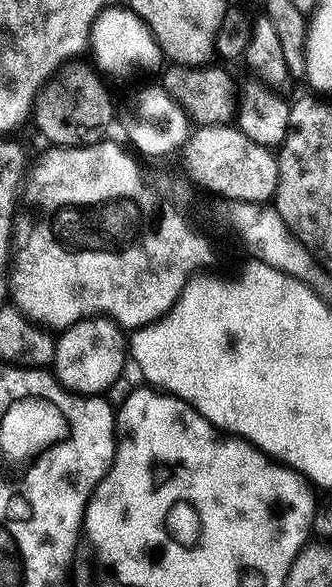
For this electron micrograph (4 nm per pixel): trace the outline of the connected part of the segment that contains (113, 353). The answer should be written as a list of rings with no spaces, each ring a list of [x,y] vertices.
[[[104,316],[83,318],[69,327],[66,327],[56,339],[56,360],[53,365],[53,374],[62,387],[70,393],[88,394],[97,396],[108,391],[111,383],[124,373],[123,364],[127,362],[127,342],[124,331],[113,320]]]

